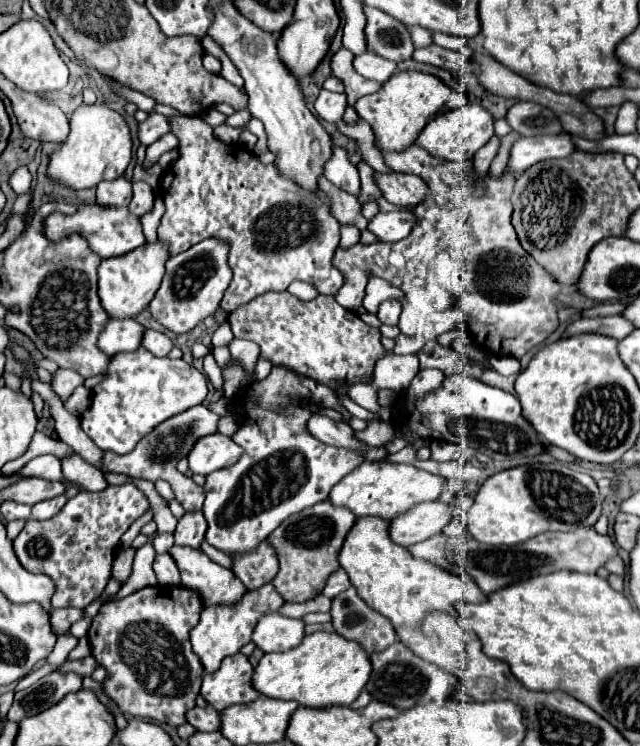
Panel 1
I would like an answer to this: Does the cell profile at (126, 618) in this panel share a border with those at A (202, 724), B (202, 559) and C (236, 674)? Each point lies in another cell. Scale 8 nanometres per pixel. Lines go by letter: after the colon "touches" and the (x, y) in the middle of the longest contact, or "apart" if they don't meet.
A: touches (187, 711)
B: touches (194, 590)
C: touches (201, 683)

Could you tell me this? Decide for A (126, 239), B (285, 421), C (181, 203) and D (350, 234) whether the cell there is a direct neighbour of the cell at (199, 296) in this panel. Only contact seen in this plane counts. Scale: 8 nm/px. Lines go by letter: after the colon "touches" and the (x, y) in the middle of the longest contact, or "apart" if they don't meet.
A: apart
B: apart
C: touches (227, 259)
D: apart

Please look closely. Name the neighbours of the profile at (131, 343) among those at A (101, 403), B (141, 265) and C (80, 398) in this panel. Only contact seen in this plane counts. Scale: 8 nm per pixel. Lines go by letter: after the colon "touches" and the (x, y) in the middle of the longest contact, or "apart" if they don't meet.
A: touches (125, 351)
B: touches (122, 319)
C: apart

